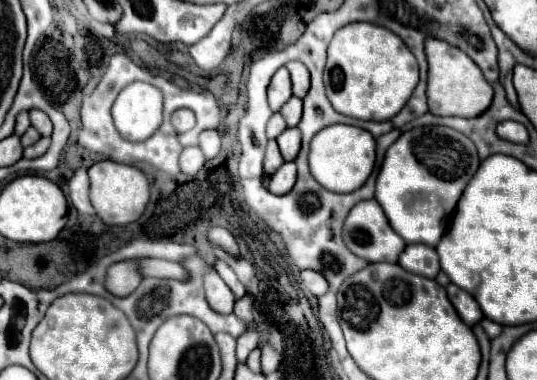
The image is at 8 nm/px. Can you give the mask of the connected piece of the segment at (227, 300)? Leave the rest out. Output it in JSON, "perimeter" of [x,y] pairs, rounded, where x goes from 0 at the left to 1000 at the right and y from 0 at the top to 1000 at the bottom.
{"perimeter":[[[389,703],[389,718],[382,724],[382,766],[385,766],[385,792],[404,824],[430,824],[438,782],[430,761],[419,750],[419,739],[400,718],[397,703]]]}

